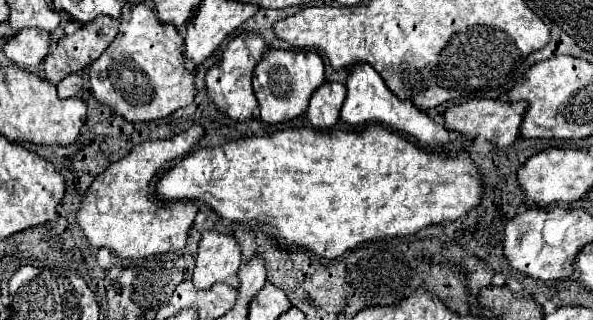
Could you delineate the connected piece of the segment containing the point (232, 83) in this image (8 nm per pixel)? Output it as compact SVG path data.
M243 32L227 44L227 48L221 54L221 60L205 76L205 86L211 102L217 104L221 112L225 112L229 118L237 122L249 120L257 110L257 100L251 88L251 76L263 52L265 52L263 38L257 32Z

